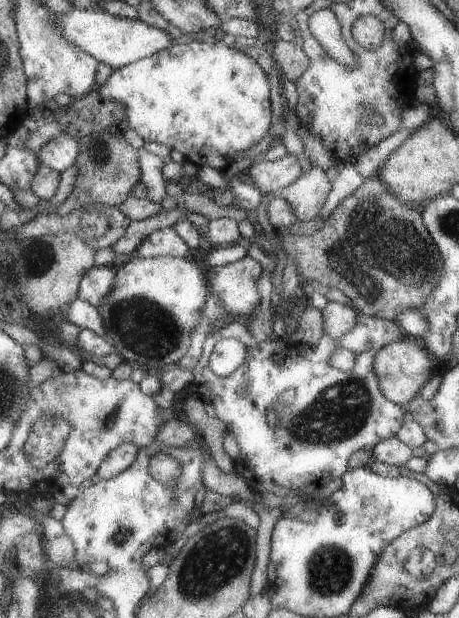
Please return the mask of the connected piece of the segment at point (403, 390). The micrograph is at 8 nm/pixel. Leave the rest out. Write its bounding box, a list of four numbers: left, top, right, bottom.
[374,337,433,409]

